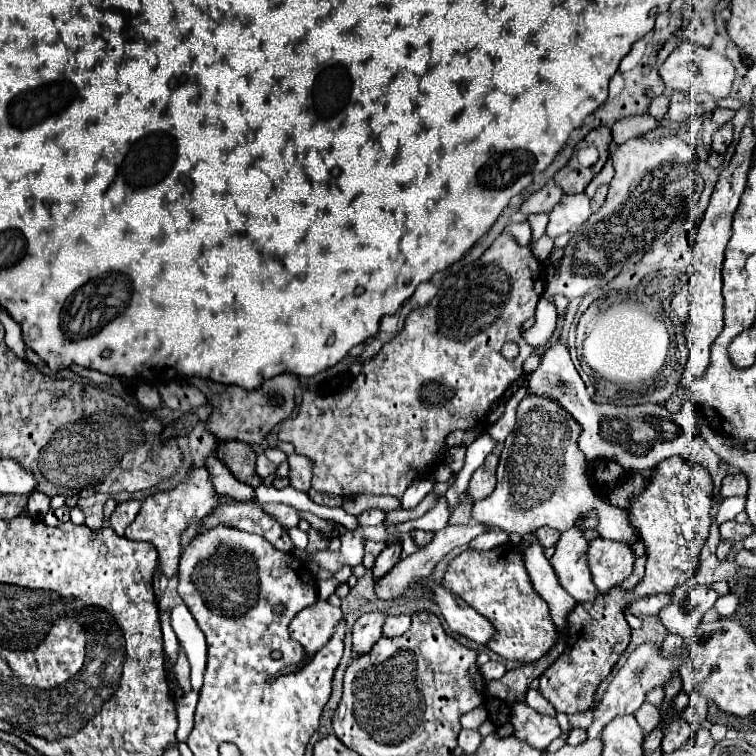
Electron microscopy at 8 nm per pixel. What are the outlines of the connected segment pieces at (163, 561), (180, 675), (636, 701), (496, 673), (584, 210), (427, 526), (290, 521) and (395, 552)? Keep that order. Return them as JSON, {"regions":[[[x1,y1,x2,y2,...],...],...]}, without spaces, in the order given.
{"regions":[[[204,465,192,467,188,471,188,477,182,483,178,483,174,489,156,491,154,495,146,497,138,517,130,527,126,527,124,535,134,541,150,541,160,555,160,571,166,577,174,577,178,573,178,563,182,553,182,547,180,547,182,533,186,531,188,525,204,519,210,513,212,505,214,505,214,485,212,485,210,473,206,471]],[[180,649,180,655,178,655,178,661,174,665,174,677,176,677,176,683,178,687,188,693,192,687,190,687,190,665,186,661,186,657,182,657,182,649]],[[642,643,636,651,632,651,630,657,628,657,628,661,626,661,626,665,616,673,616,677,610,681,610,685,608,685,604,697,602,697,600,703,594,707,594,721,592,721,592,725,586,729,588,739,598,737,600,731,604,729,604,725,610,723,614,717,626,715,626,713,634,713,634,711,644,703,644,695,646,695,652,687,656,687,656,685,662,685,662,687,664,687,664,685,670,681,670,675,682,667,682,661,684,661,682,651,676,653,674,657,666,659,666,657,660,655,660,647,656,647,656,645,652,645,652,643]],[[490,659,486,665,482,665,482,667,480,667,480,671,482,671,484,679,486,679,486,681,490,681,490,679,500,679,500,677,506,673,506,667,504,667,504,663]],[[584,193,564,195,558,201,558,205,550,211,550,221,546,225,546,235,550,239,556,239,564,233,570,233,570,231,578,229,590,215,592,215,590,199]],[[444,495,436,499,436,505,430,507,420,519,406,521,400,525,388,526,388,533,409,533,410,529,422,529,422,531,440,531,442,527,448,525,450,519,450,507]],[[266,503,262,507,270,517,274,517,282,527,296,527,298,525,298,511,284,503]],[[390,543,378,557,376,557,376,563,374,563,374,567,372,567,372,577,374,577,374,581,378,581,378,579,382,579,398,561,400,561,400,543]]]}

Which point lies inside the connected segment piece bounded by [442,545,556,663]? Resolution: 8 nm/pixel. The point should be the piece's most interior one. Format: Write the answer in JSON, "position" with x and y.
{"position":[495,583]}

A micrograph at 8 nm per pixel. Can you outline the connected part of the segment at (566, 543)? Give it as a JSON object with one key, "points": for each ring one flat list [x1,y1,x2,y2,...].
{"points":[[570,529,560,535,550,565,560,579,560,585,578,601,594,601,600,593,596,591,590,569,586,565,586,539,578,529]]}

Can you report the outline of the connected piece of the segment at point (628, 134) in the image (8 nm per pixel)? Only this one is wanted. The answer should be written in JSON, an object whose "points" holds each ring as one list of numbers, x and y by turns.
{"points":[[648,113,644,115,632,115,632,117,624,117,620,121,614,123,612,127,612,135,614,135,614,143,620,145,628,139,634,139,634,137,640,137,642,133,650,131,658,127,658,121,654,117,650,117]]}

